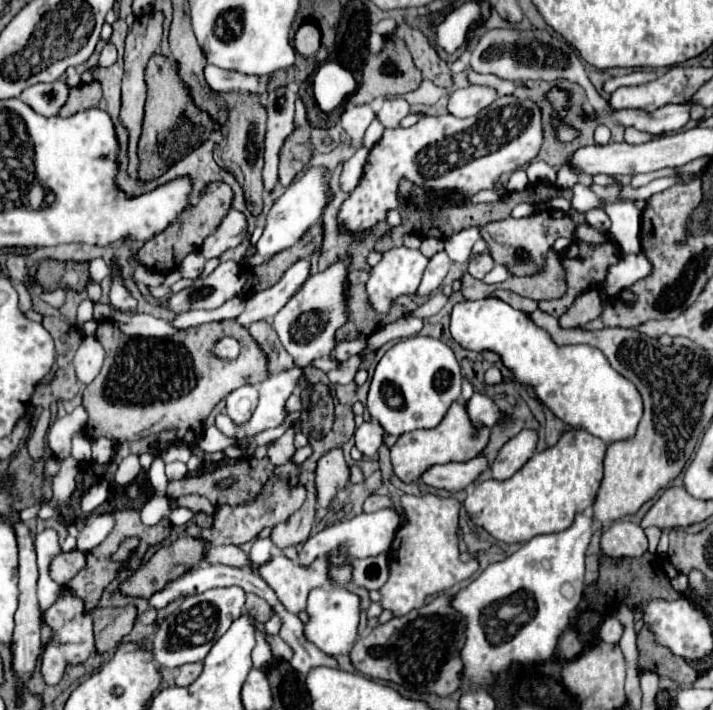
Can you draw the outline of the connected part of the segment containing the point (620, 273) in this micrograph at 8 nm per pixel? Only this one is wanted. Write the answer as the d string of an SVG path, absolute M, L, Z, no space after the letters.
M642 253L636 255L624 255L618 265L610 267L610 273L606 273L606 281L602 285L606 295L616 295L620 289L630 287L632 283L636 283L638 279L646 277L650 273L652 265L648 263L648 259Z

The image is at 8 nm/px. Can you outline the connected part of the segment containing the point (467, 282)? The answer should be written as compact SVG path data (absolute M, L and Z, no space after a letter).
M468 273L462 277L462 293L466 299L482 299L494 293L494 289L482 289L484 283L472 279Z

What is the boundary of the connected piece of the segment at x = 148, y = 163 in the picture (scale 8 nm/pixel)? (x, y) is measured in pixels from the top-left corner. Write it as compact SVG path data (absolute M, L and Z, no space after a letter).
M154 55L148 61L146 75L144 75L148 95L146 95L146 107L144 107L144 125L142 135L138 143L138 179L142 183L150 183L158 179L162 173L166 173L174 163L184 159L190 151L200 147L202 141L206 141L214 131L218 131L218 123L210 119L208 113L200 111L186 85L178 77L178 65L162 55Z

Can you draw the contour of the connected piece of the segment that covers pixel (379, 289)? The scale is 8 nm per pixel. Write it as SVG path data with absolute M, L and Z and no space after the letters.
M400 245L400 247L392 247L392 249L384 251L382 259L368 271L368 281L366 281L368 305L378 315L386 315L396 297L416 293L418 285L420 285L420 275L424 273L426 265L428 265L428 259L418 249L408 249L408 247Z

